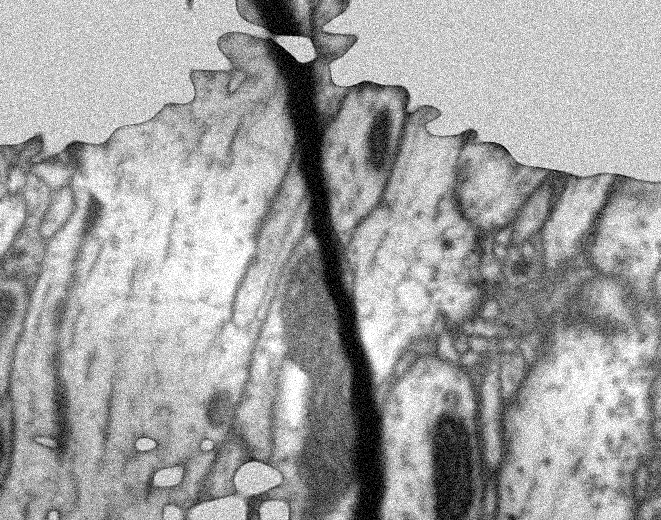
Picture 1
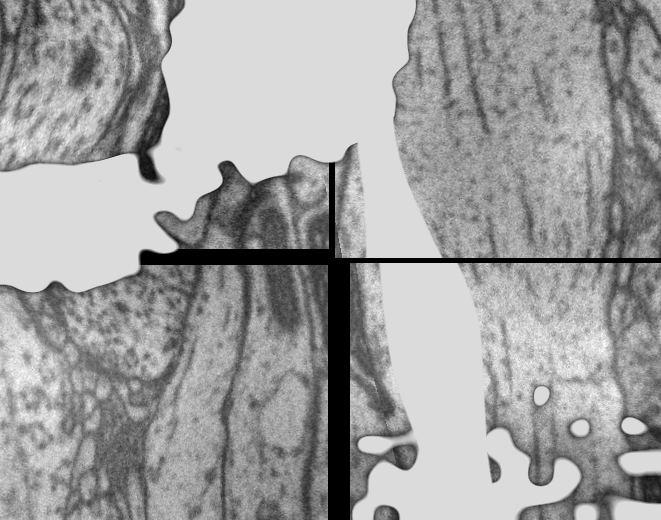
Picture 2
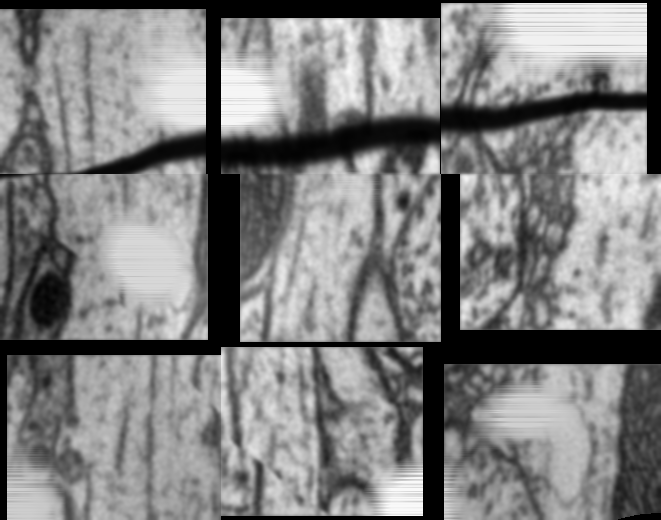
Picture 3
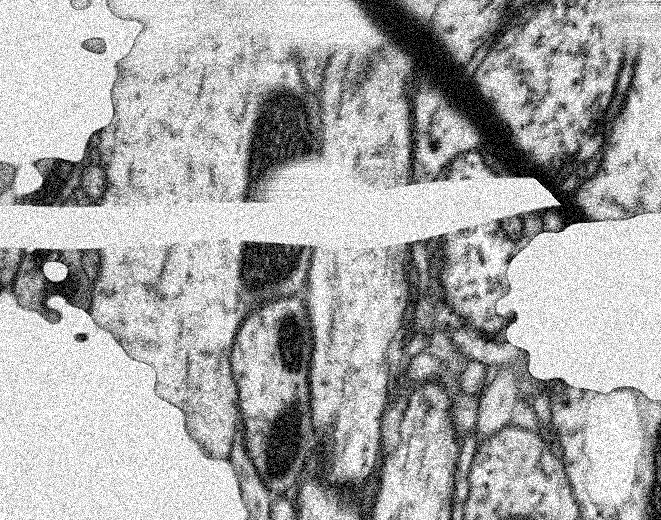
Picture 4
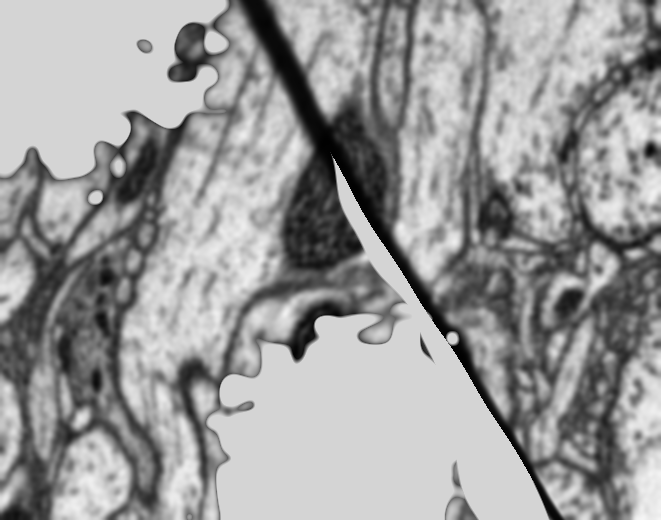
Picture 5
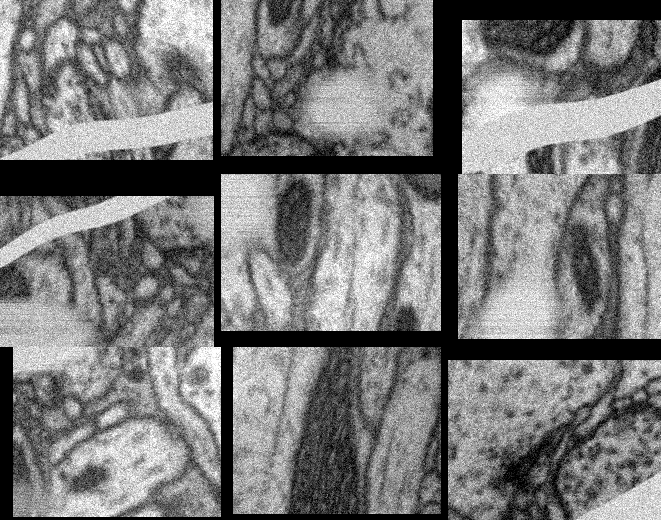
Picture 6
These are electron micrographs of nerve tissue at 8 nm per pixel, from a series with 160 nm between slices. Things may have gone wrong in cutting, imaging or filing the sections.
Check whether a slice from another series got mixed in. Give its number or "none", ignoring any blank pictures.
none

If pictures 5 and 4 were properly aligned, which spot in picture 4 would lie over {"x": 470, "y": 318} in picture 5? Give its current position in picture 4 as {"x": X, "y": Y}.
{"x": 434, "y": 282}

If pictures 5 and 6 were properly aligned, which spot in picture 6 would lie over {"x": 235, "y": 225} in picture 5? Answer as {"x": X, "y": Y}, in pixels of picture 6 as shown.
{"x": 203, "y": 13}

